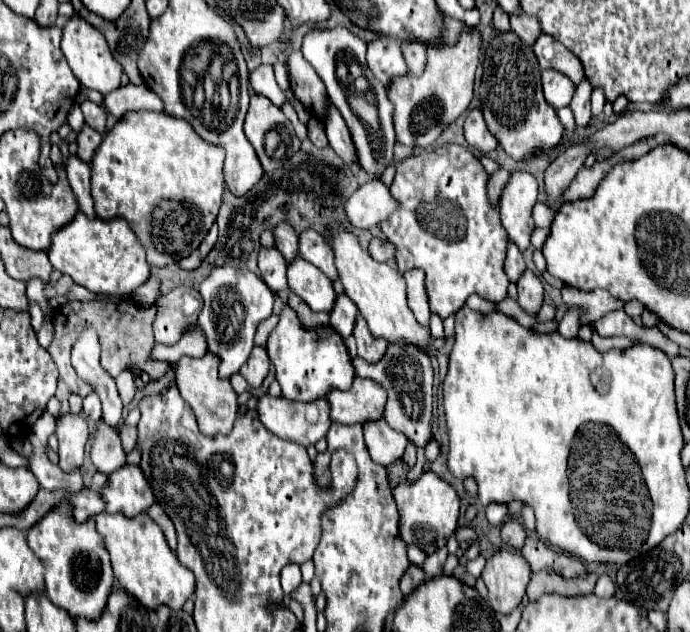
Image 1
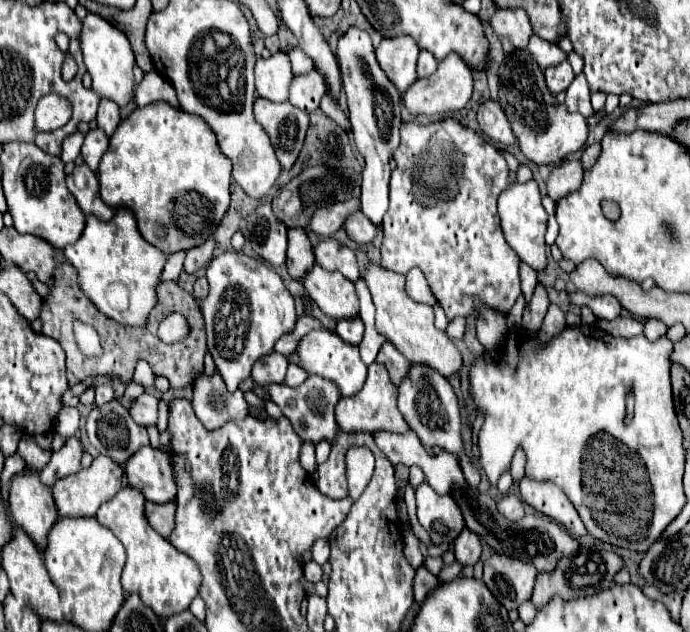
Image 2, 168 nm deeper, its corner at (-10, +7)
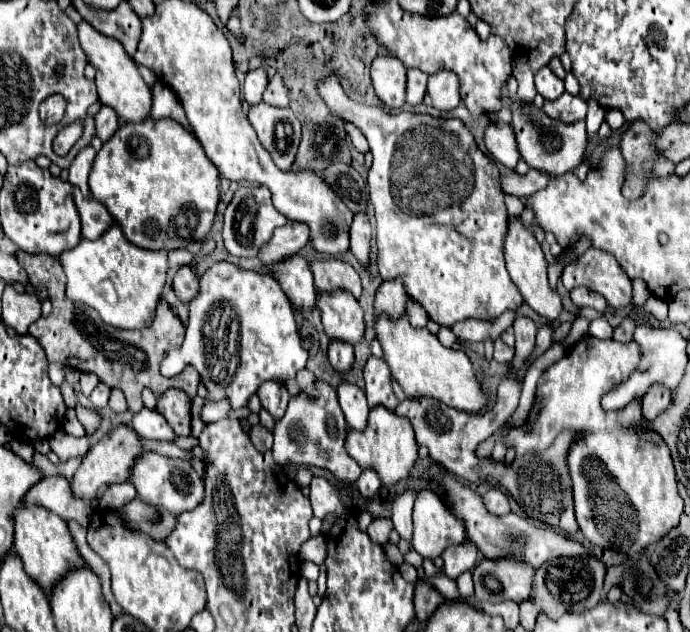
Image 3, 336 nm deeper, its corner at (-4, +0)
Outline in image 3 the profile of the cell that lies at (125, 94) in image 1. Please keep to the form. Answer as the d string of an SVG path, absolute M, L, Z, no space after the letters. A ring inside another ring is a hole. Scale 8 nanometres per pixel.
M156 81L152 85L152 109L150 109L150 117L152 119L168 117L168 119L178 121L182 127L190 129L188 119L186 119L184 111L180 109L180 103L178 103L176 95L172 95L172 91L164 83L160 83L160 81Z

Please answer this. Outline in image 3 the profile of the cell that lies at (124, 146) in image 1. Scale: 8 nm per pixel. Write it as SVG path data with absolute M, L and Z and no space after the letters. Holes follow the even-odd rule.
M144 119L140 123L122 125L110 141L102 145L90 171L90 193L104 203L112 217L122 227L126 239L142 249L172 251L186 249L192 243L204 241L220 201L220 173L204 155L204 149L180 123L170 119Z

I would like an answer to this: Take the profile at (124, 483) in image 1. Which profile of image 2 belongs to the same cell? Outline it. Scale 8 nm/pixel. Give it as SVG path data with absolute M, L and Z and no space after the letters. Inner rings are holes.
M150 446L140 448L126 462L128 484L138 488L148 502L170 502L176 498L174 466L170 464L170 454L154 450Z

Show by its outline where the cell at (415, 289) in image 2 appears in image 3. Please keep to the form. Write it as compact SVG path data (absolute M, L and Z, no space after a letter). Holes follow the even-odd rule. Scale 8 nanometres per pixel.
M400 279L382 281L378 287L378 293L376 293L374 309L376 309L376 313L388 313L390 317L398 317L404 313L408 299L410 297Z

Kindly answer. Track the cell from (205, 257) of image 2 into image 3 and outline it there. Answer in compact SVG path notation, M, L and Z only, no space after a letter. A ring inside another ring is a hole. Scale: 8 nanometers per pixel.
M188 265L178 269L172 283L174 283L174 289L182 301L192 301L192 297L198 295L198 281L192 275L192 269Z

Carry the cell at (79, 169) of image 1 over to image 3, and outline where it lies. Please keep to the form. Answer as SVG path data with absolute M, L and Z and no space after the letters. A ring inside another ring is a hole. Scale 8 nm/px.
M76 187L74 203L82 219L82 239L98 239L114 223L114 217L102 203L98 203L94 197L84 197Z

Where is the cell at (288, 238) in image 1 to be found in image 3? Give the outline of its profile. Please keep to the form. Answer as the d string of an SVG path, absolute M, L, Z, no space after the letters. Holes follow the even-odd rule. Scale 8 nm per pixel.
M292 255L274 263L272 275L288 295L294 309L316 307L316 287L312 281L312 271L302 255Z

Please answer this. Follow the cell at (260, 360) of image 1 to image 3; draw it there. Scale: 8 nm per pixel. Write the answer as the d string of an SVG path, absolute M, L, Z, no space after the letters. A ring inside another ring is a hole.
M266 381L258 387L258 393L256 393L262 401L262 407L268 409L272 413L274 419L280 419L286 411L286 405L288 405L288 389L280 383L280 381Z

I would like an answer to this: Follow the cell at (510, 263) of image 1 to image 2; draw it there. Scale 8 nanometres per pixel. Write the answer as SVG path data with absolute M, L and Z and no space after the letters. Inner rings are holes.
M520 264L520 278L522 278L522 294L524 294L524 298L526 298L526 304L528 304L528 300L530 300L530 296L532 296L532 292L534 292L534 288L536 288L536 284L538 284L538 280L536 280L536 272L528 266L528 264Z

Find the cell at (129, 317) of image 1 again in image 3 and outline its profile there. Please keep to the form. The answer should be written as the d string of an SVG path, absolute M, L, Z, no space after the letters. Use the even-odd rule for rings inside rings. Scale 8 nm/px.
M18 251L16 255L22 267L26 267L26 273L30 275L30 283L34 283L36 287L44 287L48 291L48 299L52 301L52 313L48 317L40 317L28 329L28 333L36 337L44 347L50 363L60 363L62 367L68 367L80 373L96 373L100 381L104 381L108 387L112 389L116 387L124 391L128 399L128 409L132 413L138 413L142 409L144 387L150 387L154 395L162 395L164 391L176 387L176 389L182 389L190 399L196 397L196 385L200 381L200 375L192 365L188 365L176 377L164 377L160 373L160 363L164 355L170 349L180 349L186 333L186 327L182 325L180 317L170 309L170 305L164 299L158 301L156 317L150 327L140 331L120 331L102 323L102 319L96 313L86 315L82 319L80 317L82 313L66 301L64 273L60 271L60 261L56 257L30 255L24 251Z

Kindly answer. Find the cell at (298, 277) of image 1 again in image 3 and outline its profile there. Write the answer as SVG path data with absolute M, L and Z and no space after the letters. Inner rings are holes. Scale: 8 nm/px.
M344 289L316 291L316 307L322 317L324 333L330 339L358 343L364 335L364 313L356 297Z

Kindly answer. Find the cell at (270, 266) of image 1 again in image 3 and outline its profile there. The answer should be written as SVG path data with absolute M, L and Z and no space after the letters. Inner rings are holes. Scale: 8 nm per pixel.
M242 185L226 213L224 213L224 245L228 249L230 255L234 257L246 257L246 259L254 259L260 255L262 247L272 239L272 233L276 227L282 227L286 223L286 217L272 205L272 195L268 191L268 187L264 185Z

